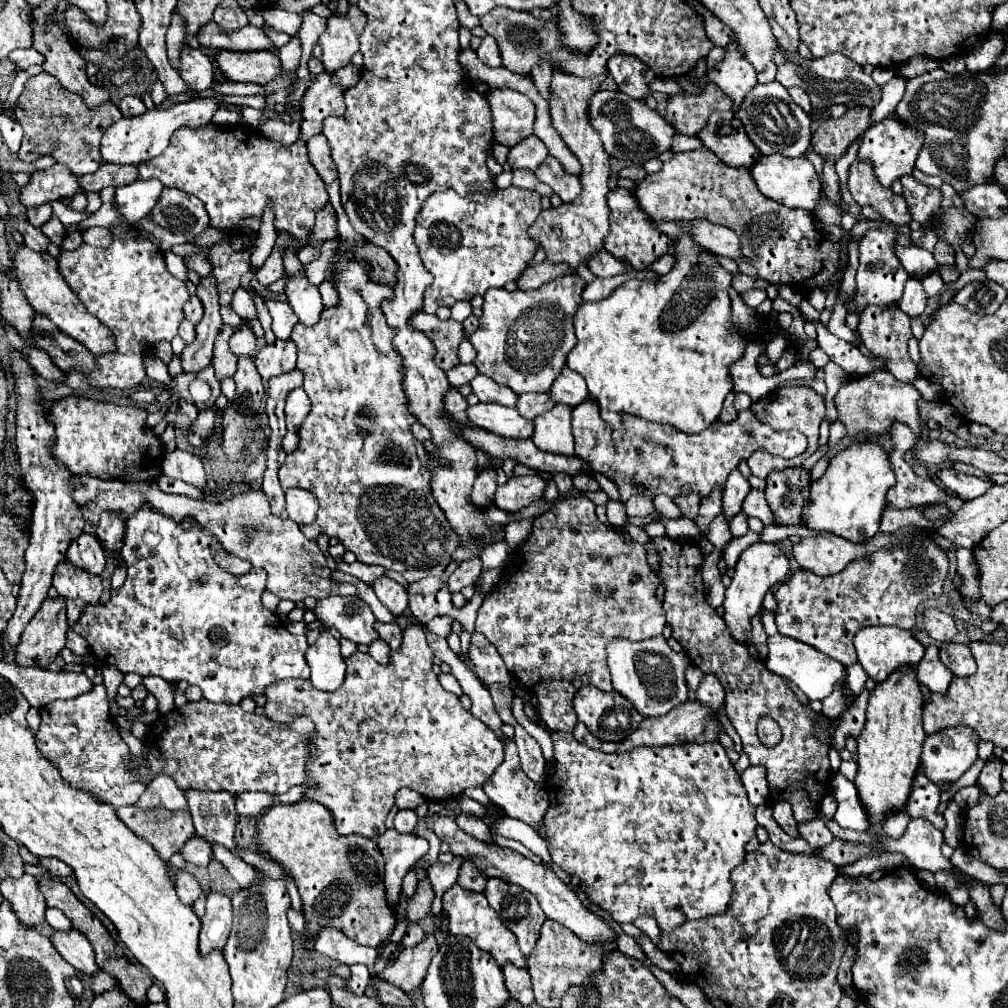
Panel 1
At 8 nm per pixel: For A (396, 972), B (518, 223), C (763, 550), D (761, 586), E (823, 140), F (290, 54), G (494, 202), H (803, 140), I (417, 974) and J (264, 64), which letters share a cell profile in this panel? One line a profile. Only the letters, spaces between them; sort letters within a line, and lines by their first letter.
A I
B G
C D
E
F
H
J

